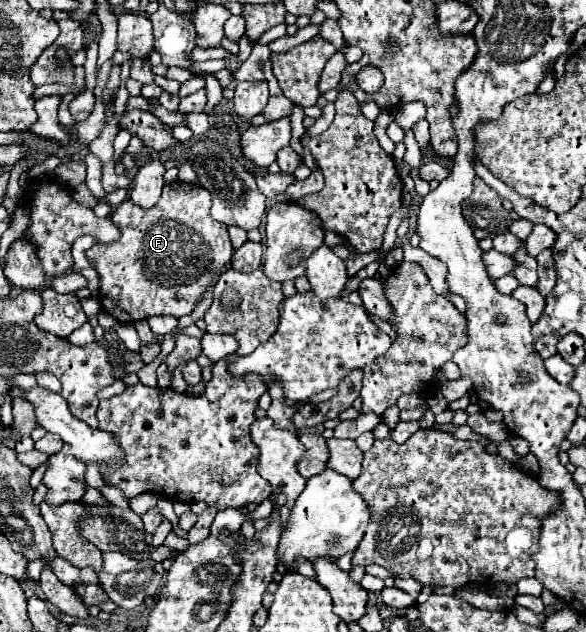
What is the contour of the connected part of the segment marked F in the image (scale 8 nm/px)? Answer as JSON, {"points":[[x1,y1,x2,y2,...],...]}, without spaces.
{"points":[[180,181,164,185,160,201,150,209,142,209,130,199,122,201,112,213,112,221,118,225,120,237,114,243,96,243,86,251,86,257,94,263,94,269,100,277,102,311,120,323,134,323,154,315,190,315,210,285,214,273,232,257,232,243,226,225,212,219,210,207,212,197,206,189]]}

